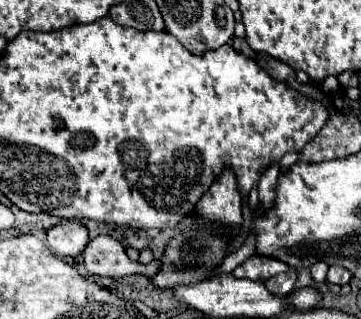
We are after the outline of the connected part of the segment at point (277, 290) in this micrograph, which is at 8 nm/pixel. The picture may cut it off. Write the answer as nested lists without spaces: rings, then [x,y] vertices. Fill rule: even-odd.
[[[291,268],[291,270],[285,272],[285,274],[277,274],[275,278],[269,278],[269,280],[265,282],[265,286],[267,286],[267,290],[269,290],[271,294],[275,294],[275,296],[285,296],[285,294],[289,294],[289,292],[293,290],[295,280],[297,280],[297,276],[295,276],[295,270]]]

